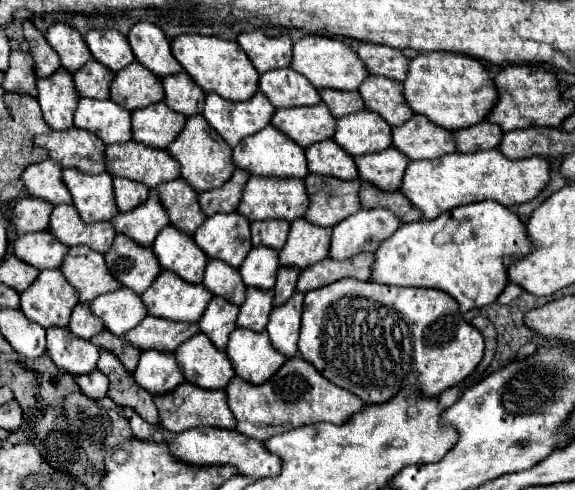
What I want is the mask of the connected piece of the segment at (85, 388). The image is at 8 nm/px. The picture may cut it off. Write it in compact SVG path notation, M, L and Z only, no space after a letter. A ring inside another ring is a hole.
M94 370L94 374L88 374L88 376L76 378L76 384L80 386L82 394L88 396L90 400L102 400L108 392L108 378L100 370Z

